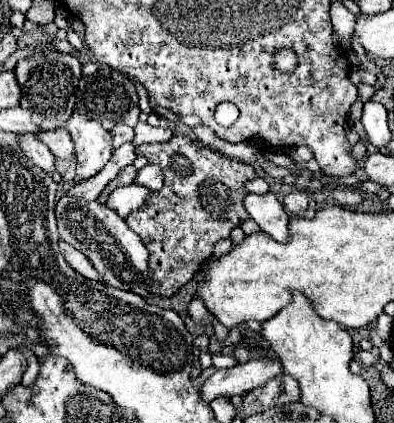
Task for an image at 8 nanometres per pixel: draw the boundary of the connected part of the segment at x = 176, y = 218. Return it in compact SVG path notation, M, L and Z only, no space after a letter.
M174 134L164 144L142 144L136 148L136 154L162 168L164 186L152 192L152 202L148 202L144 210L130 214L126 224L140 236L150 252L150 292L154 296L172 296L192 280L196 266L212 256L214 244L220 238L228 238L230 230L248 218L242 206L246 196L244 182L258 174L250 164L222 156L190 140L188 134Z

